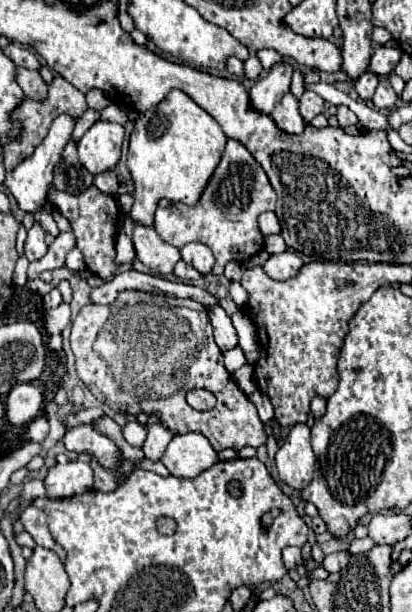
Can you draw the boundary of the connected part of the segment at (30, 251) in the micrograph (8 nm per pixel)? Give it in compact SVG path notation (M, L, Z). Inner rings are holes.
M34 223L34 227L28 231L28 239L26 239L26 259L28 261L38 261L38 259L42 259L44 255L46 255L46 249L48 249L48 245L46 245L46 241L44 241L44 229L38 225L38 223Z

